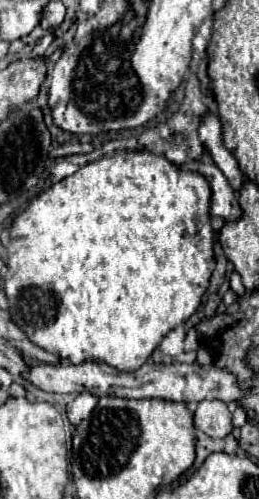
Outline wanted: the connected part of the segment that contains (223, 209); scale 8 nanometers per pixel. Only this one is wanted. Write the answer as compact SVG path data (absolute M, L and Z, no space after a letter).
M191 161L191 163L183 163L179 167L197 171L209 181L209 185L211 185L211 215L221 217L225 221L237 219L237 215L241 215L237 195L217 165L207 165L203 161Z

